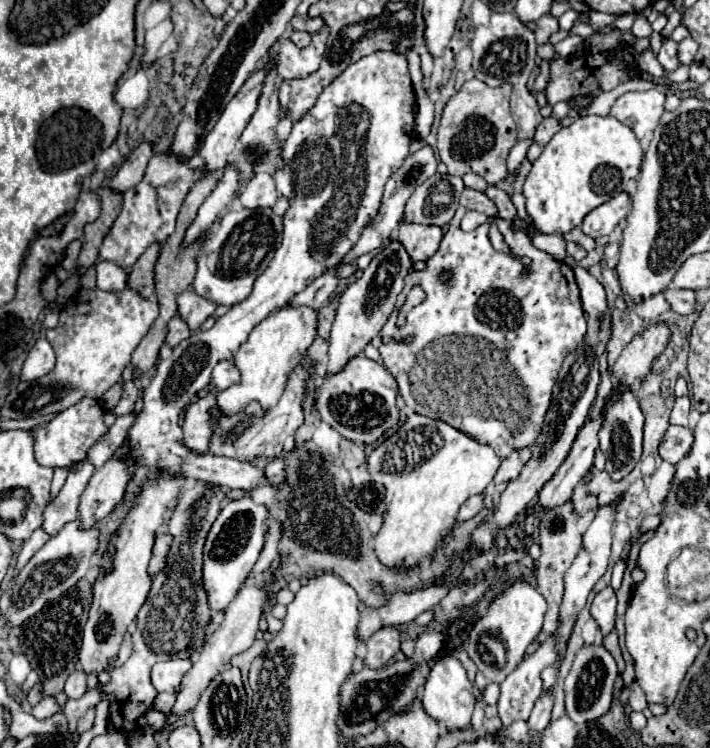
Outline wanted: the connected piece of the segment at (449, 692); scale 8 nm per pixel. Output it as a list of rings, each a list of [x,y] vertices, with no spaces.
[[[445,656],[435,662],[431,668],[431,674],[427,678],[423,696],[423,710],[437,722],[441,722],[447,732],[459,732],[459,730],[469,730],[471,728],[471,716],[475,708],[475,696],[473,696],[473,684],[467,678],[467,672],[463,664],[455,656]]]

